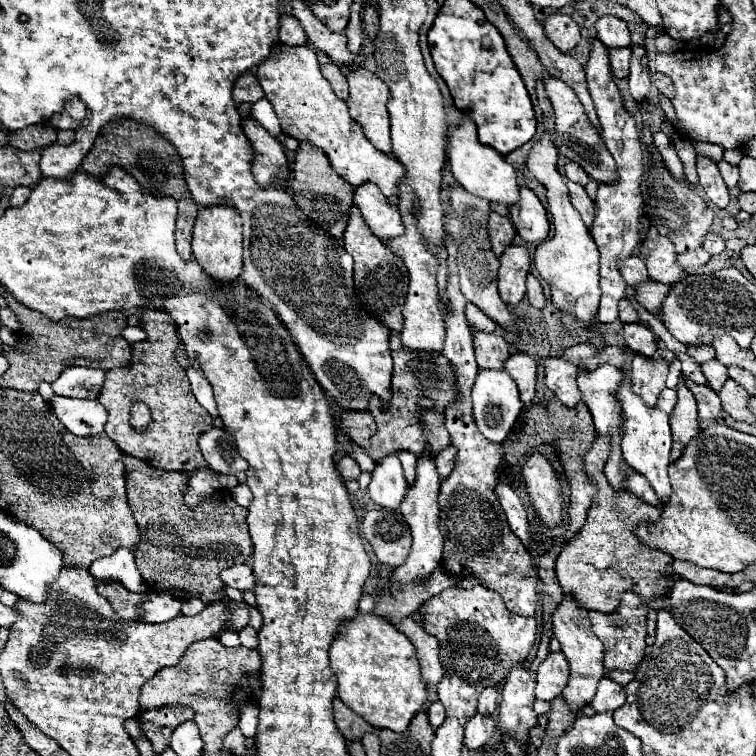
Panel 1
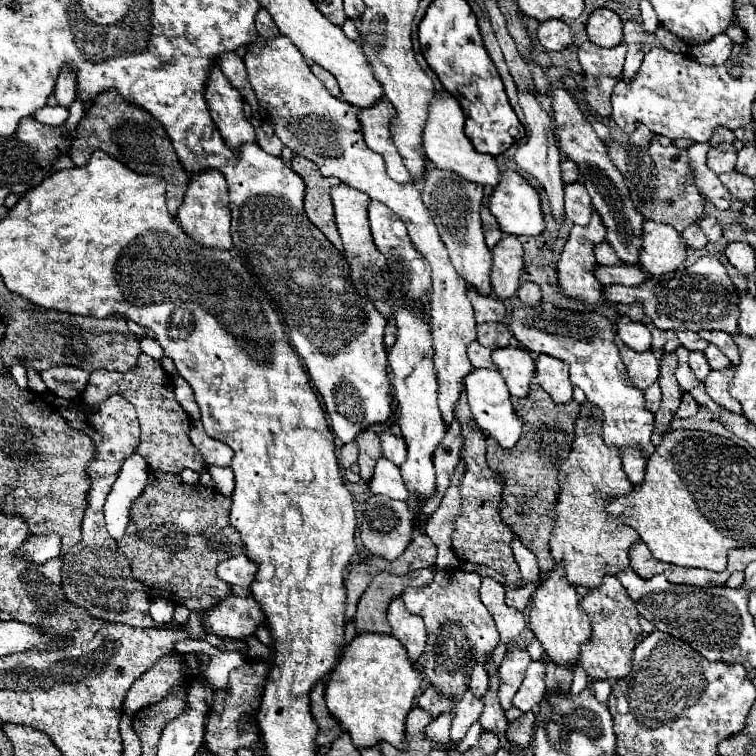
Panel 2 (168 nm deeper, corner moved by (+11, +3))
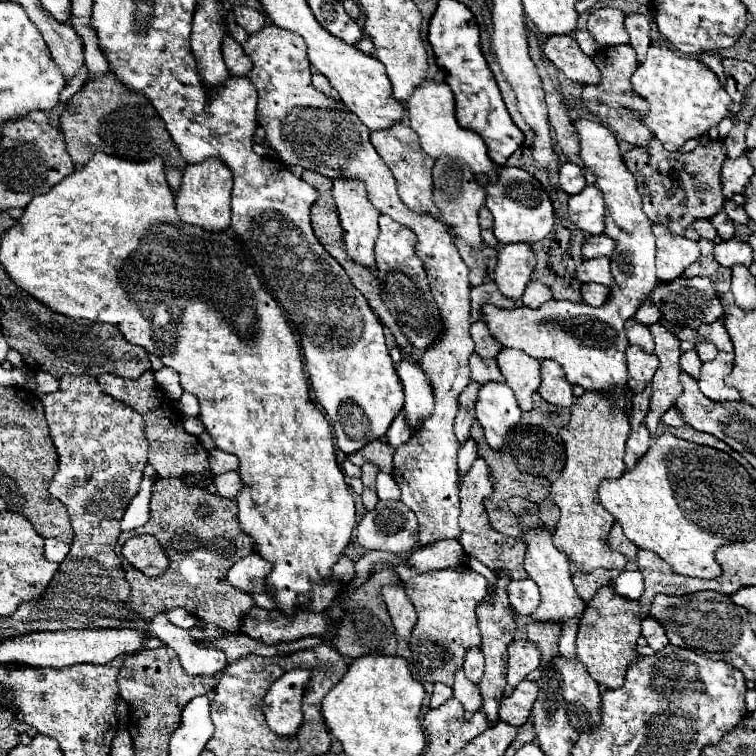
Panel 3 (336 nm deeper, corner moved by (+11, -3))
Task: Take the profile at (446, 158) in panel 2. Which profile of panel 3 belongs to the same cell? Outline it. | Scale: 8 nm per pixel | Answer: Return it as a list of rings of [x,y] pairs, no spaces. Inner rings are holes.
[[[424,81],[408,99],[406,105],[408,113],[410,113],[410,127],[418,133],[420,137],[420,147],[432,157],[452,157],[458,159],[462,163],[466,163],[472,173],[476,177],[490,177],[490,173],[494,171],[494,163],[486,153],[484,141],[480,139],[480,135],[476,135],[474,131],[462,129],[458,125],[456,119],[456,101],[452,91],[448,89],[446,83],[436,83],[436,81]]]

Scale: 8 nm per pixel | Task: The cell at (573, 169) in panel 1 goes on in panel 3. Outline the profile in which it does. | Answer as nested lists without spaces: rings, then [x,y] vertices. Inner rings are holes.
[[[564,163],[560,167],[560,187],[568,193],[568,195],[576,195],[586,187],[582,169],[576,163]]]

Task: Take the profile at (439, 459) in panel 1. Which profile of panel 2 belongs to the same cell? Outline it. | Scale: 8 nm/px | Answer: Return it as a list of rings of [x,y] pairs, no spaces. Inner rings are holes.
[[[452,421],[452,425],[448,427],[442,443],[436,447],[434,451],[434,467],[436,467],[436,485],[438,485],[438,493],[436,497],[442,497],[442,493],[446,491],[446,487],[450,485],[450,479],[456,471],[456,463],[458,463],[458,453],[462,447],[462,437],[460,437],[460,421]]]

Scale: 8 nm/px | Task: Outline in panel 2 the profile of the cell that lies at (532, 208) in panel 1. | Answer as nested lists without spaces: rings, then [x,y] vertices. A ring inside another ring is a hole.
[[[508,169],[500,175],[500,183],[496,185],[490,203],[488,203],[492,215],[496,217],[500,231],[508,233],[508,235],[540,235],[544,231],[544,215],[542,215],[542,207],[540,207],[540,195],[536,193],[536,189],[516,171]]]

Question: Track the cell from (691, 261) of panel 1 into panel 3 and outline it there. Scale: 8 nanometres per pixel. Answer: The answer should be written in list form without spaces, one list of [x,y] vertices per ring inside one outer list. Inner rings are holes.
[[[698,219],[698,221],[694,223],[694,229],[696,229],[696,233],[698,233],[702,239],[710,239],[710,241],[716,239],[716,229],[710,225],[708,219]]]

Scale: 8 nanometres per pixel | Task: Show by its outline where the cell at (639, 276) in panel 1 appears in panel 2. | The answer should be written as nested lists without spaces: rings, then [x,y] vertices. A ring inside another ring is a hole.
[[[602,241],[600,245],[596,245],[594,257],[596,257],[596,261],[598,261],[600,265],[622,265],[620,259],[616,257],[616,253],[612,251],[612,247],[610,247],[606,241]]]

